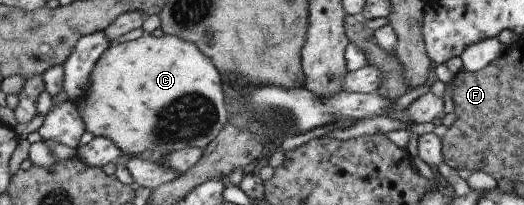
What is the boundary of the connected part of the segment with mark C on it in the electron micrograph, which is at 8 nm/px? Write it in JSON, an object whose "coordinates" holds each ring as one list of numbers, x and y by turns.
{"coordinates":[[148,33,134,41,112,44,98,60,93,90,91,85,87,96,74,104,79,108,88,132,106,136,123,153,134,157,142,152,151,152,158,158,190,147,205,149,218,138,229,121,225,84,213,59,195,43,173,35,156,38]]}

